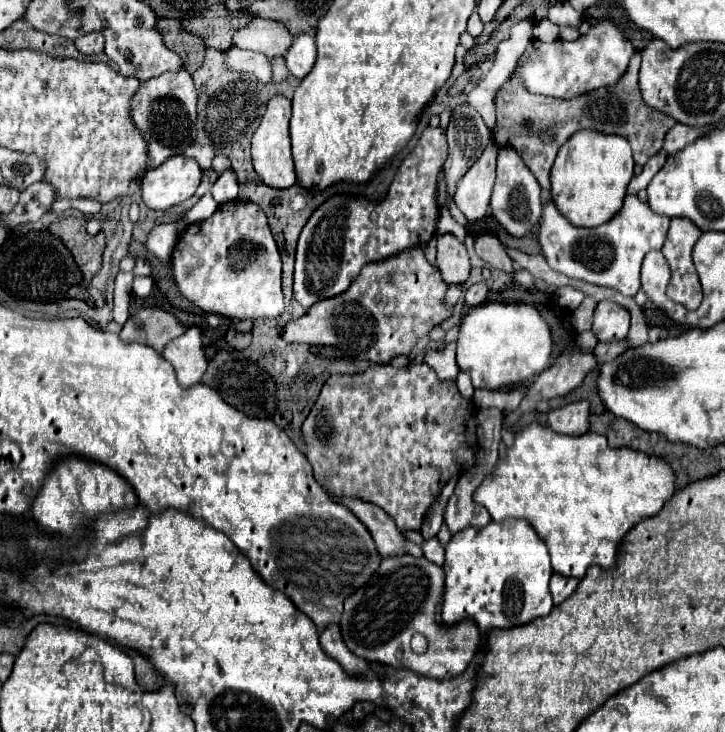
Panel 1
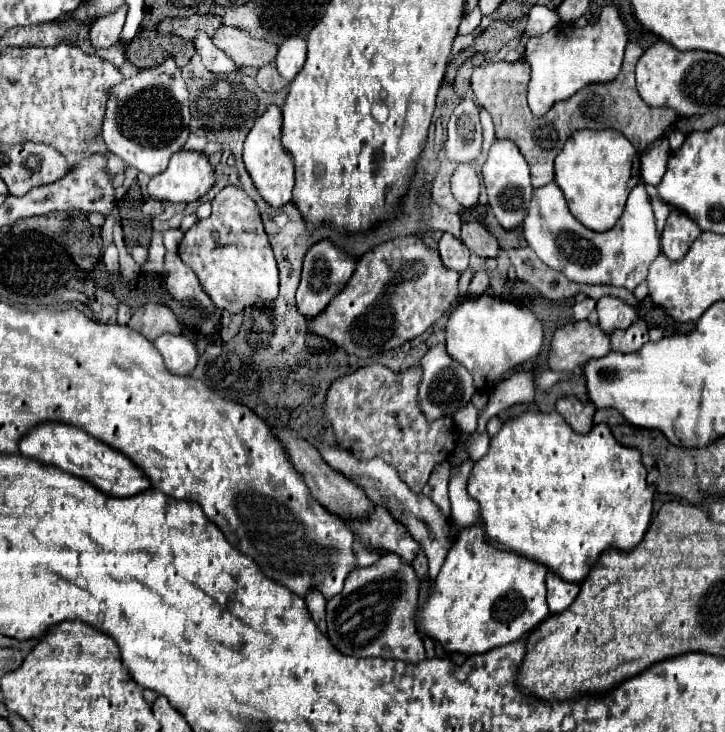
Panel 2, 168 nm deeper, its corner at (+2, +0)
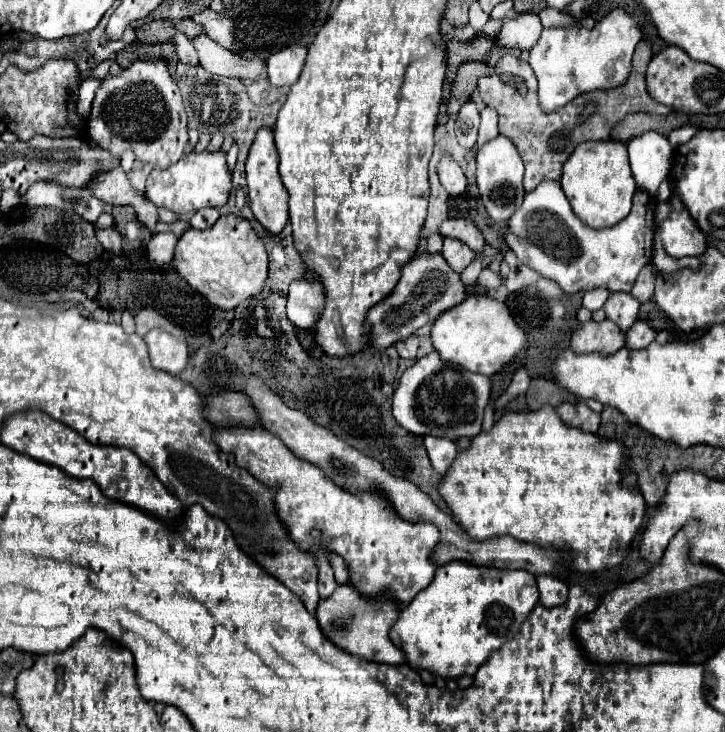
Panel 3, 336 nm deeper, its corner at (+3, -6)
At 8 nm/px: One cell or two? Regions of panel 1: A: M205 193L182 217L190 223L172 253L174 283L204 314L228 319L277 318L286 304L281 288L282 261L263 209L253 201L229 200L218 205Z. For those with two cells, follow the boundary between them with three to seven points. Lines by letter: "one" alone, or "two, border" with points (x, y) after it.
A: two, border (218, 205), (206, 219), (190, 223)

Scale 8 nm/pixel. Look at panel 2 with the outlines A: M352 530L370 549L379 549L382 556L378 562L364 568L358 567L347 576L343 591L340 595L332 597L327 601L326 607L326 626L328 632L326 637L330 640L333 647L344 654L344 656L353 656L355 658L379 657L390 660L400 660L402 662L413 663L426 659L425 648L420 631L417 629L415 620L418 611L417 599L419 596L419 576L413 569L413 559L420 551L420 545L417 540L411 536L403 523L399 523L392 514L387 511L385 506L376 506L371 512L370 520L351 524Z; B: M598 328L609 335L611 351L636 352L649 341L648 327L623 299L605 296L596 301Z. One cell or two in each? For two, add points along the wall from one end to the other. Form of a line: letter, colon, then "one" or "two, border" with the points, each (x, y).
A: two, border (382, 552), (396, 553), (411, 564)
B: two, border (637, 318), (628, 327), (615, 330), (609, 335)

